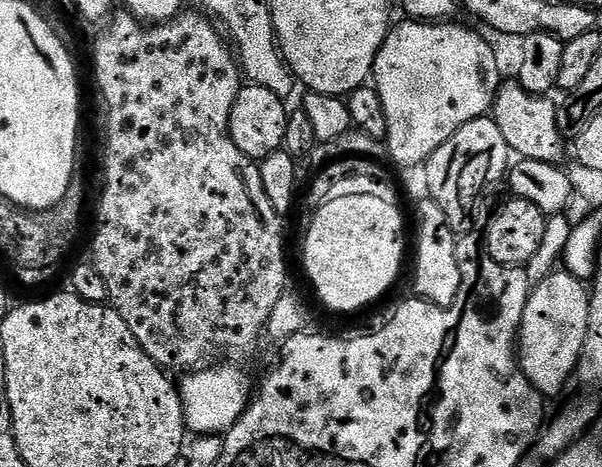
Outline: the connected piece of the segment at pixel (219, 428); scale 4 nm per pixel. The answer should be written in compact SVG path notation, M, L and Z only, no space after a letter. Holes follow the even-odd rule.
M218 363L180 378L179 392L185 408L185 424L193 435L224 435L241 418L251 400L249 377L233 363ZM182 380L182 381L181 381Z

